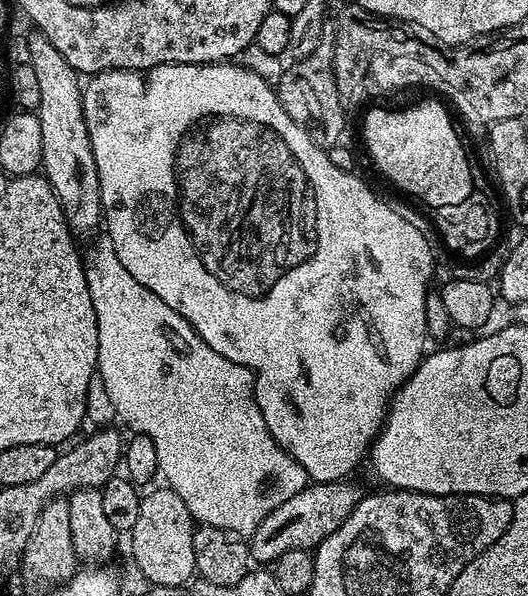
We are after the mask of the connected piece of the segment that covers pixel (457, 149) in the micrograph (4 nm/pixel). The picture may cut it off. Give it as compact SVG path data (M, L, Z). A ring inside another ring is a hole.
M422 100L395 112L374 108L362 120L362 136L375 166L400 191L423 200L431 210L457 208L470 199L476 188L466 148L450 121L451 109L438 100Z

